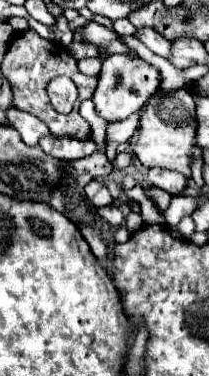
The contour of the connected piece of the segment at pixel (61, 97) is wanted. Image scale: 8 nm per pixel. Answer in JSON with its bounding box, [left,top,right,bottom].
[47,76,78,114]

